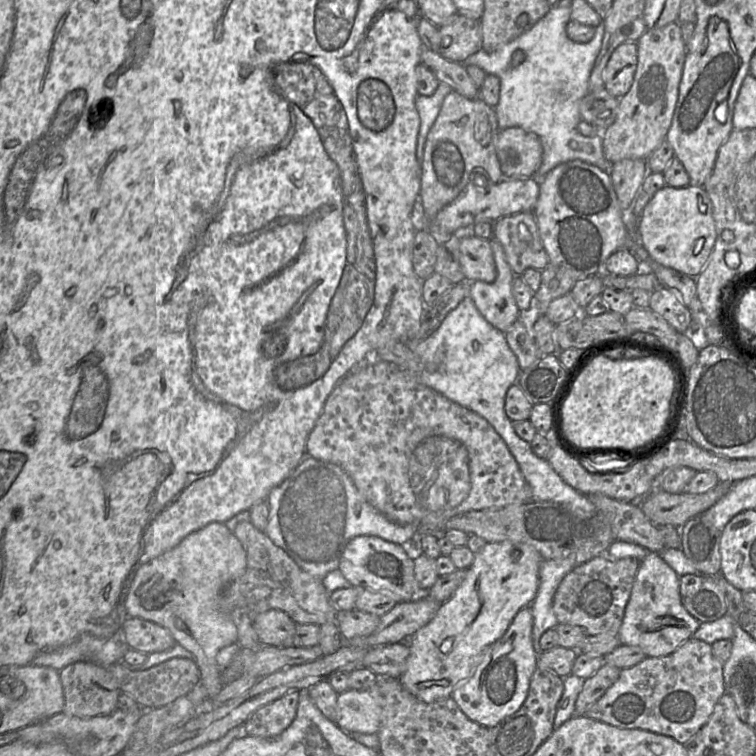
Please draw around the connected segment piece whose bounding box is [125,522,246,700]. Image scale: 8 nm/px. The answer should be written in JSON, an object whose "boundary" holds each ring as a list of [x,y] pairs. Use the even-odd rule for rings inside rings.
{"boundary":[[[212,522],[204,526],[203,528],[200,528],[199,530],[196,530],[190,533],[189,535],[187,535],[173,549],[140,566],[135,573],[135,577],[133,579],[133,582],[130,586],[130,589],[125,599],[125,609],[127,612],[127,617],[139,617],[154,622],[156,624],[159,624],[160,626],[166,628],[169,631],[169,633],[173,636],[176,643],[180,644],[181,646],[183,646],[184,648],[186,648],[188,651],[192,653],[193,658],[200,671],[200,684],[203,685],[203,687],[205,688],[208,696],[208,700],[213,699],[226,685],[226,683],[223,681],[222,678],[221,668],[217,664],[216,655],[220,649],[222,649],[225,646],[231,645],[233,643],[237,643],[238,640],[237,628],[233,620],[231,619],[231,617],[222,610],[220,606],[220,597],[224,588],[230,582],[240,577],[244,573],[245,569],[246,569],[246,552],[241,542],[233,534],[233,532],[225,526],[224,523]]]}

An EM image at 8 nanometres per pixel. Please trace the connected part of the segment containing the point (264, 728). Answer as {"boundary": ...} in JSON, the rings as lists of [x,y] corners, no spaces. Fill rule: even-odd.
{"boundary":[[[289,690],[283,696],[260,707],[243,724],[248,736],[271,738],[282,734],[297,714],[300,690]]]}

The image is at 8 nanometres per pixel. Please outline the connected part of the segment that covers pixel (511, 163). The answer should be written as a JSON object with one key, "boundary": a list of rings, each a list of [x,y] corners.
{"boundary":[[[509,127],[498,132],[496,154],[505,178],[528,178],[536,175],[543,148],[537,134]]]}

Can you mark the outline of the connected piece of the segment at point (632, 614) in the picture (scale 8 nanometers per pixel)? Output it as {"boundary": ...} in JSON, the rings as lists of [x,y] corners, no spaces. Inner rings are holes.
{"boundary":[[[648,552],[640,561],[617,635],[622,645],[640,647],[646,657],[663,657],[671,654],[683,642],[693,637],[693,633],[698,629],[701,622],[691,616],[681,602],[679,577],[658,553]]]}

